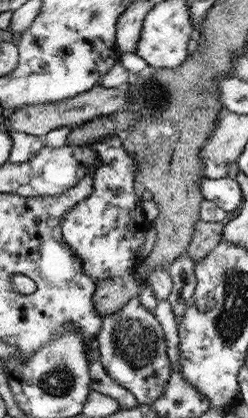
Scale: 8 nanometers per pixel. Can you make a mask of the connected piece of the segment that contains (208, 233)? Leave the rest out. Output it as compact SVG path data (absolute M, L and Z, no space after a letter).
M203 219L195 224L194 239L190 243L188 255L194 263L199 263L207 257L213 248L222 241L223 222L208 222Z

